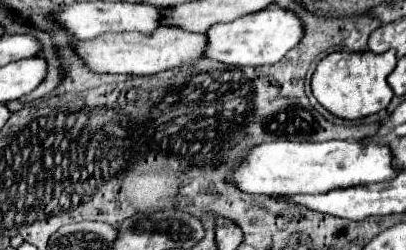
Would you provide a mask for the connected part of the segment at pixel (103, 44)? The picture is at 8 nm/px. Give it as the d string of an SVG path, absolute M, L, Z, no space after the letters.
M161 27L157 33L115 33L95 37L93 41L73 41L73 51L83 59L93 73L121 73L121 75L153 75L181 63L195 63L203 57L205 35L181 29Z

